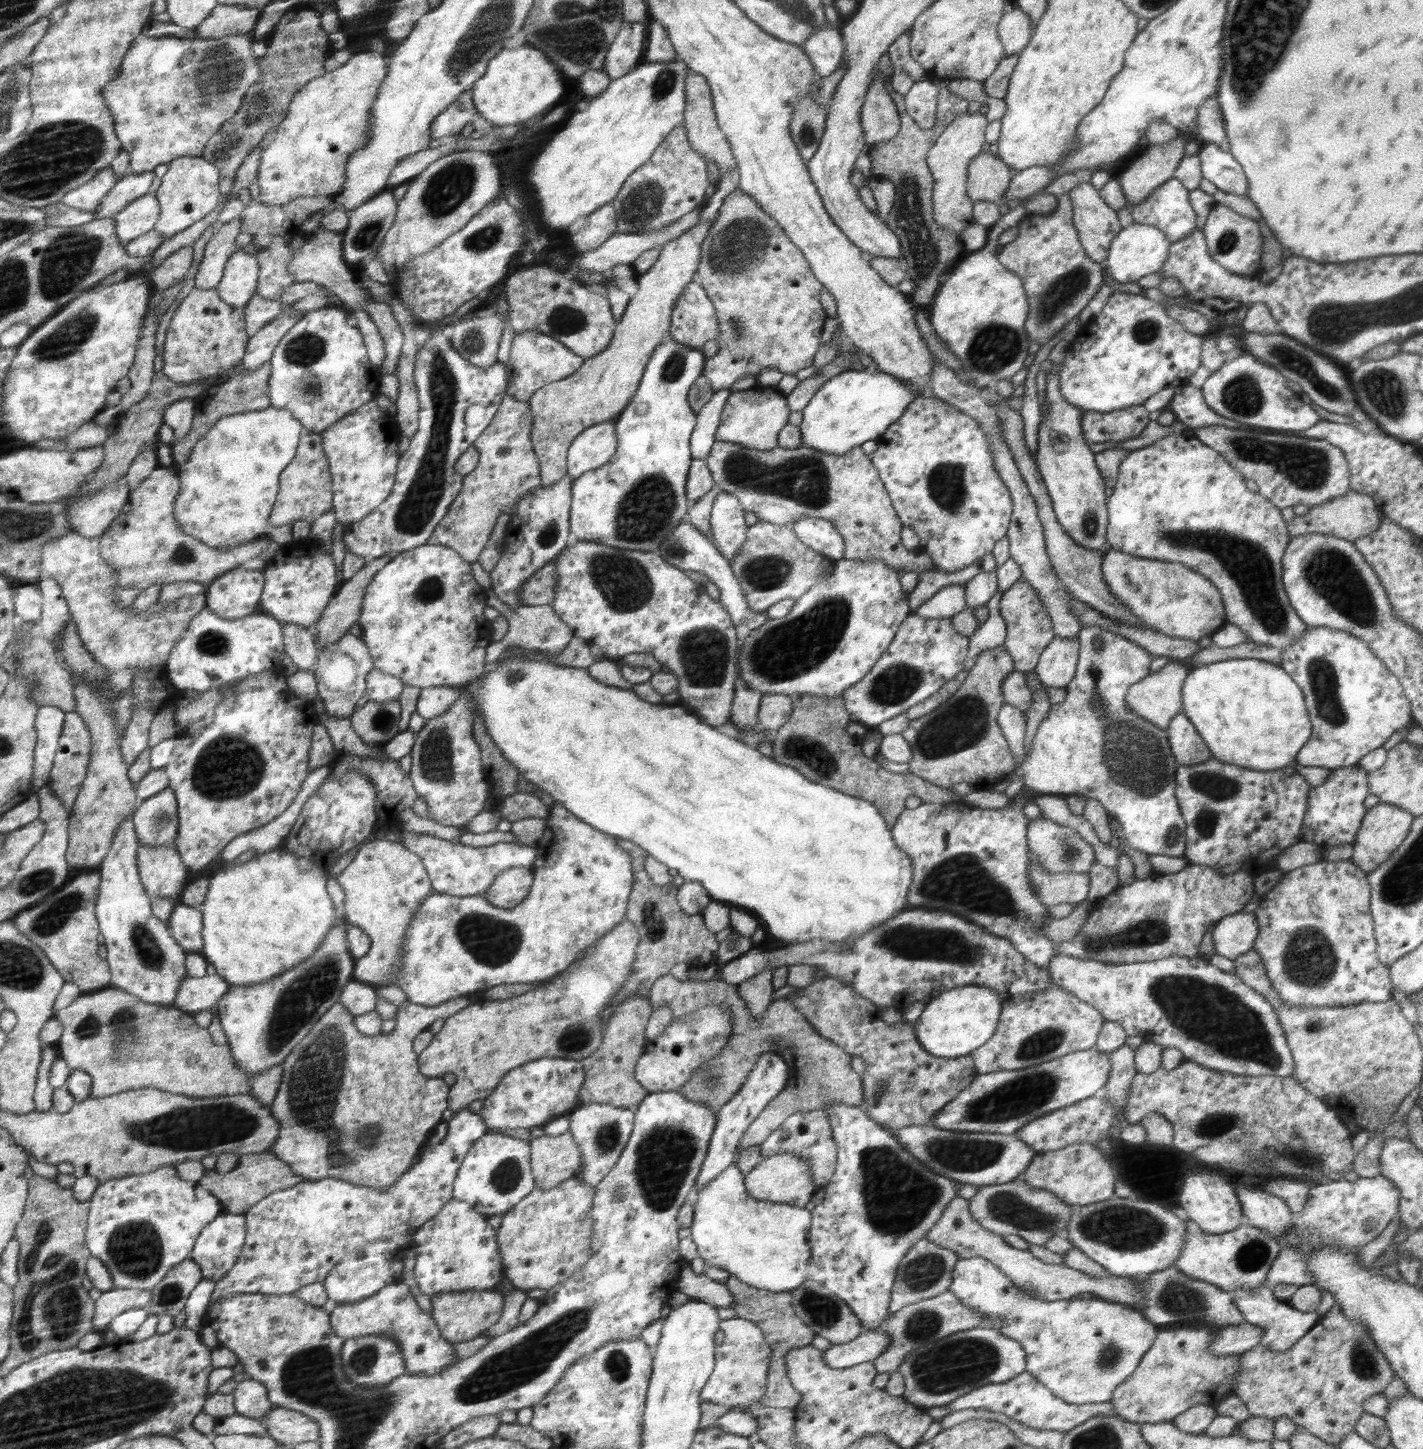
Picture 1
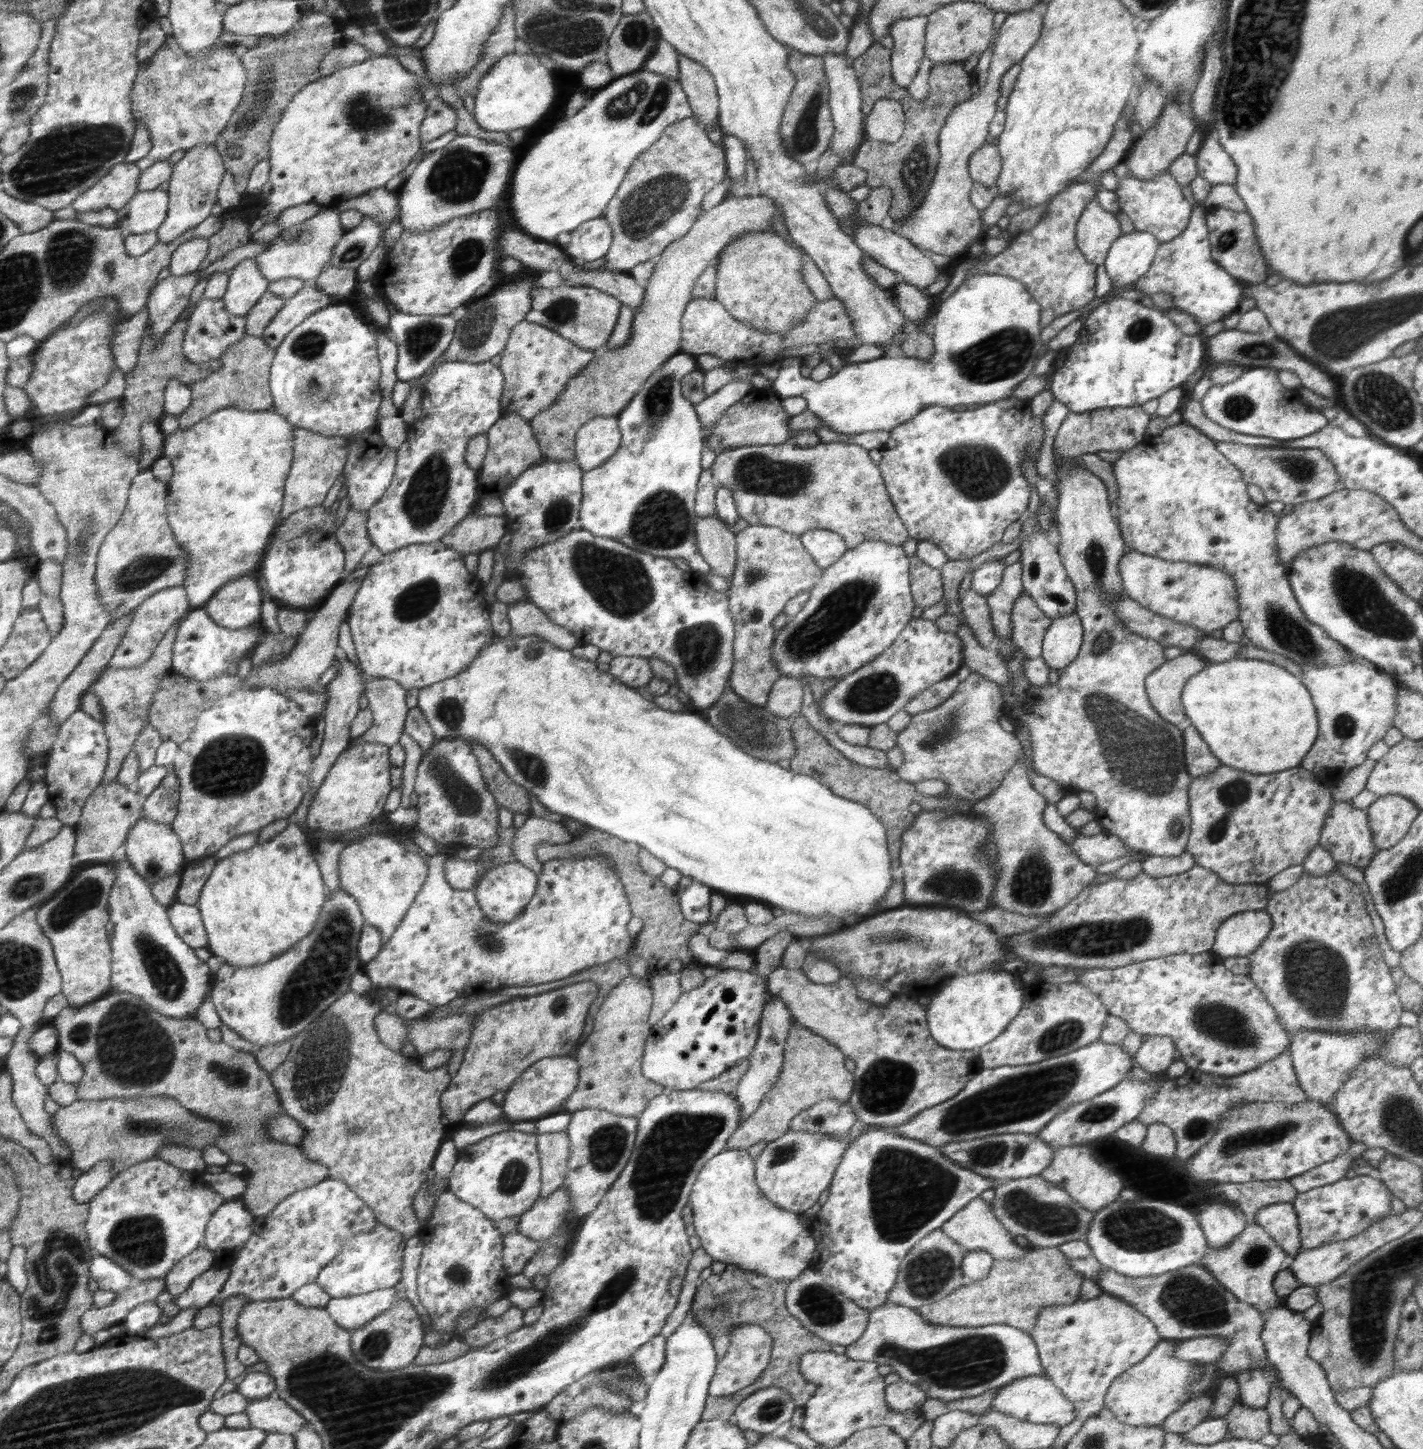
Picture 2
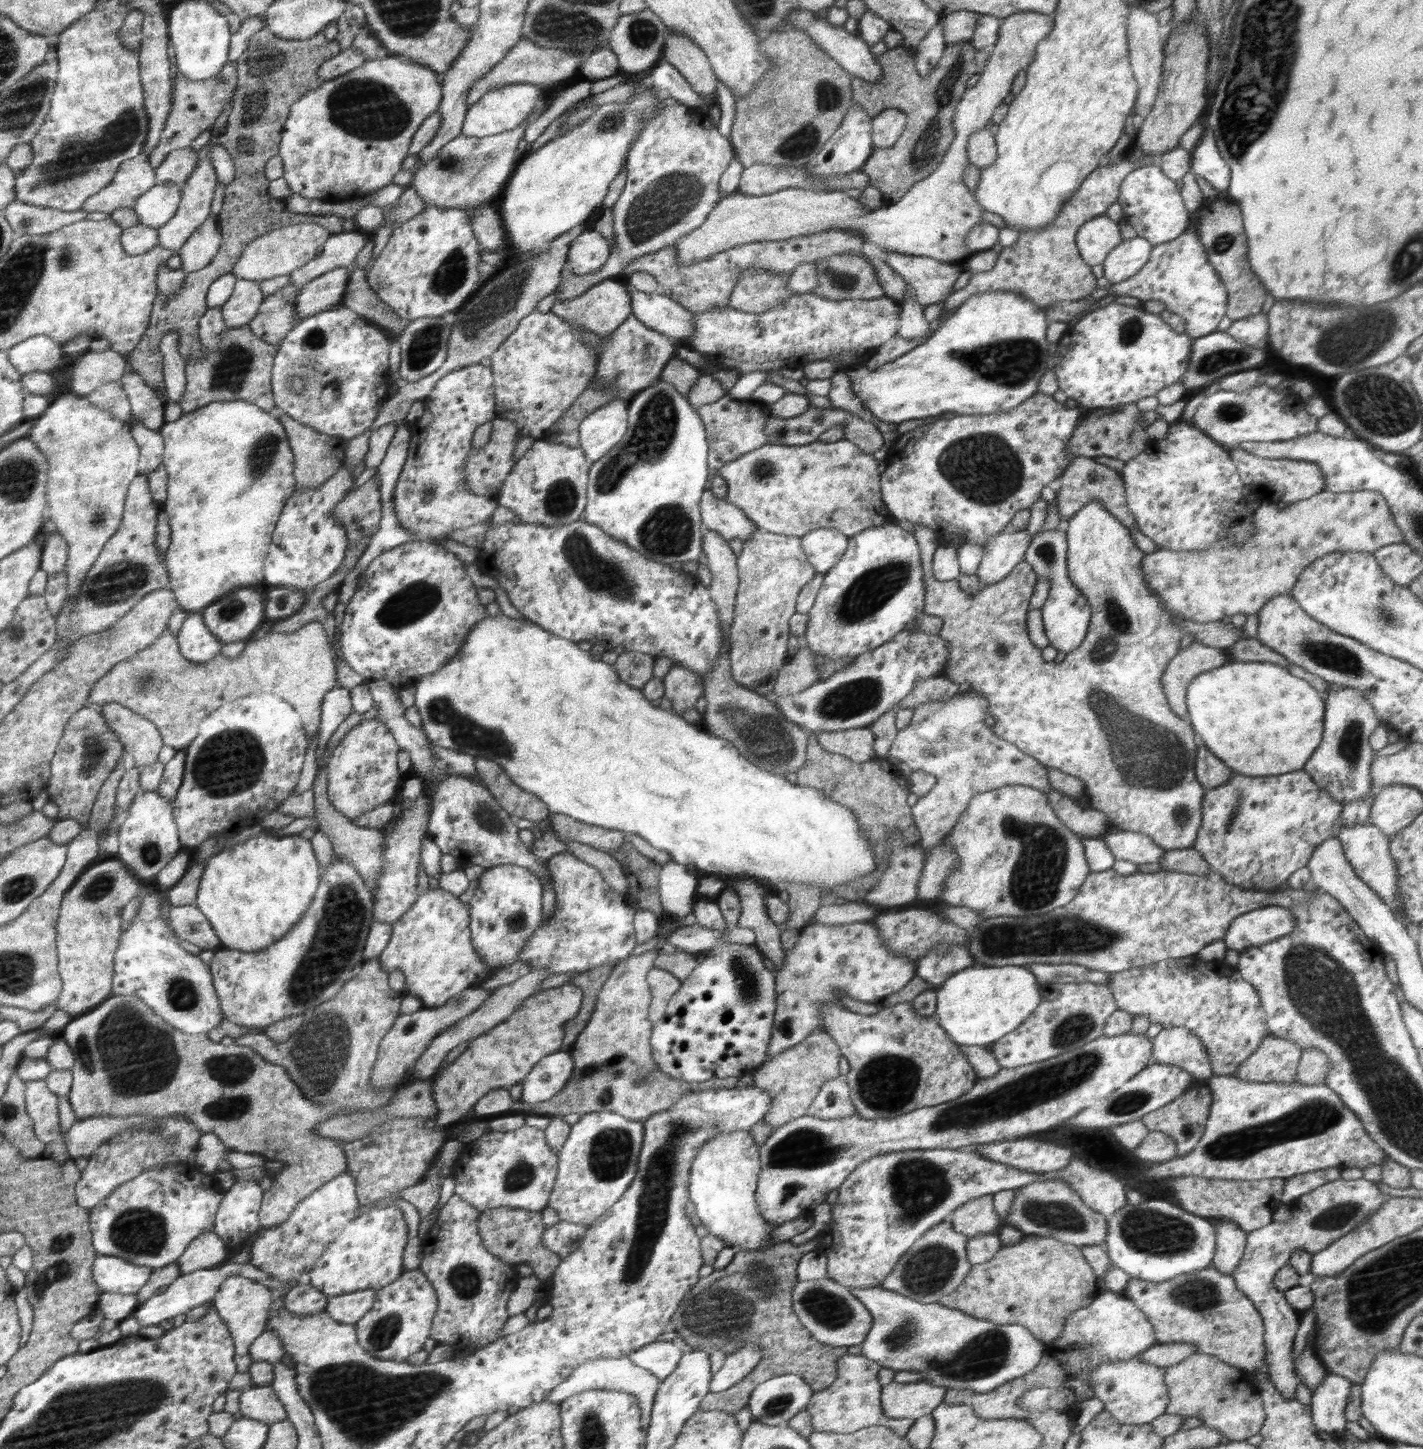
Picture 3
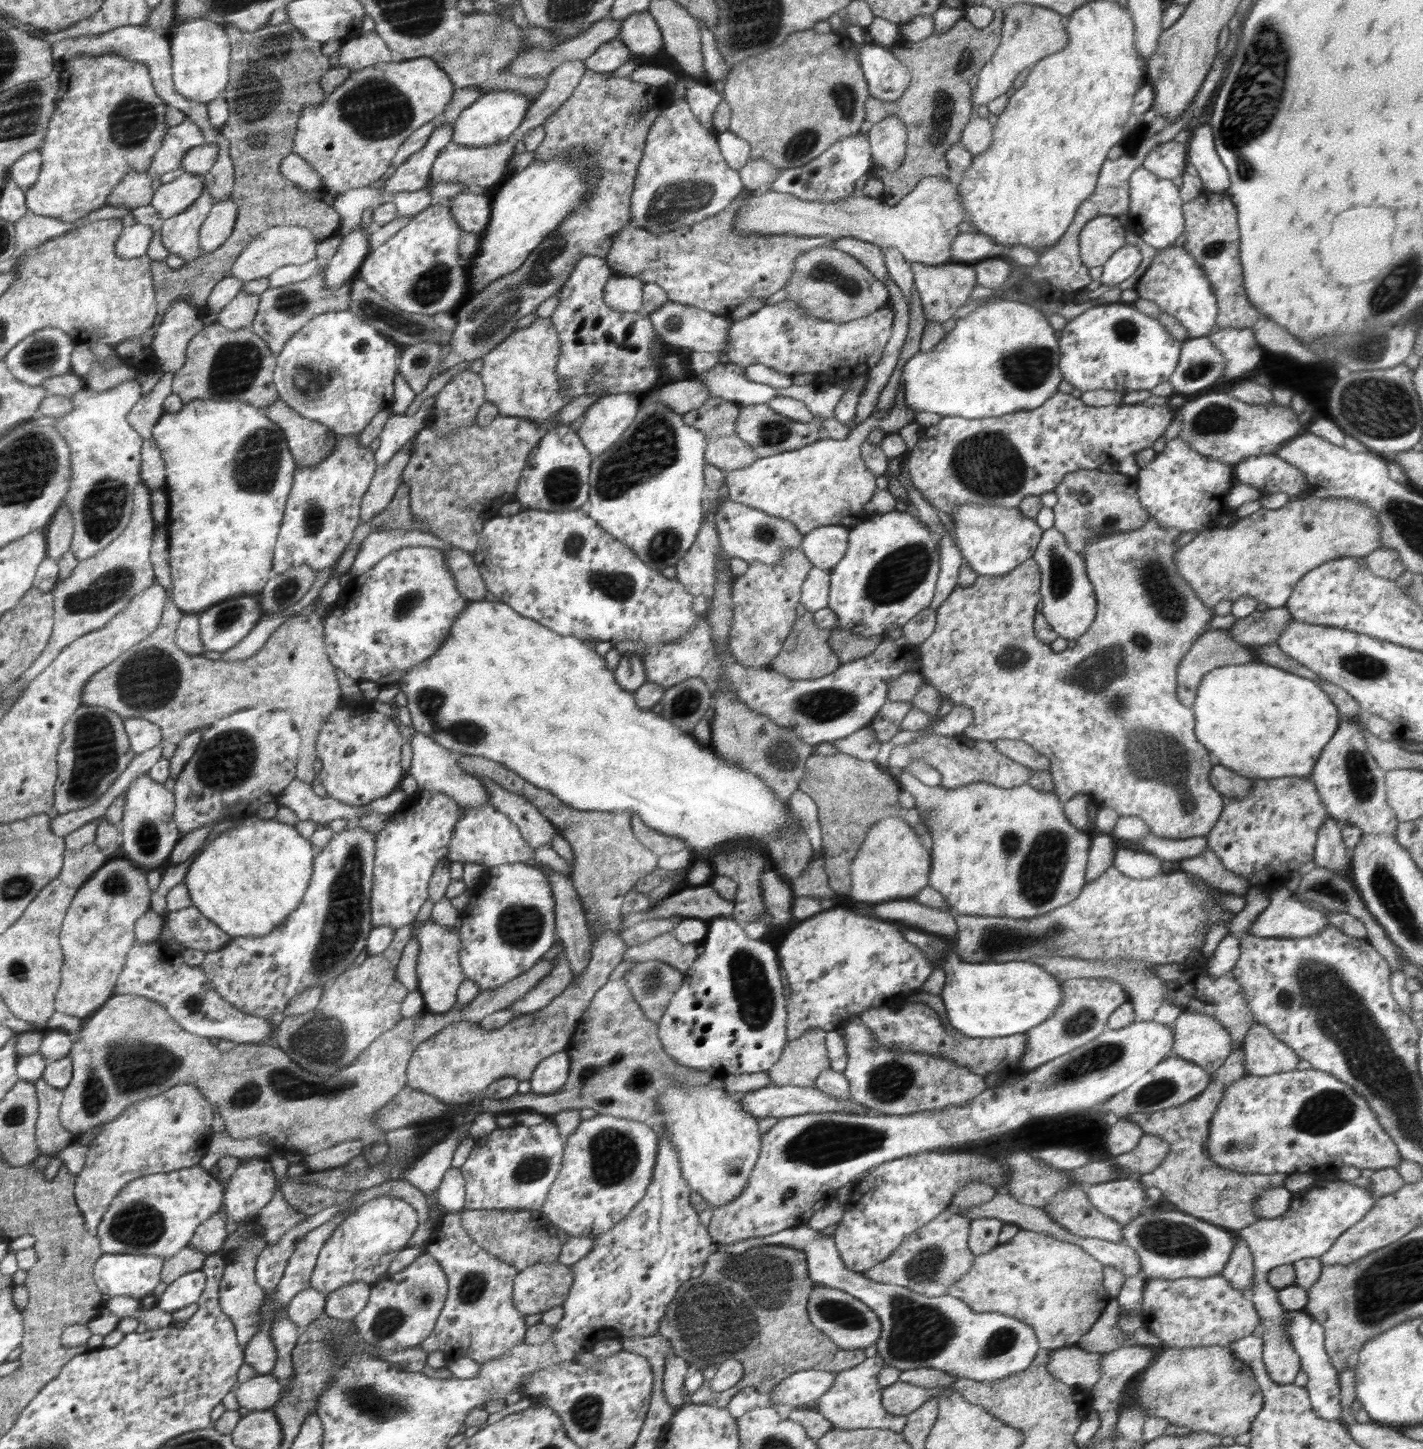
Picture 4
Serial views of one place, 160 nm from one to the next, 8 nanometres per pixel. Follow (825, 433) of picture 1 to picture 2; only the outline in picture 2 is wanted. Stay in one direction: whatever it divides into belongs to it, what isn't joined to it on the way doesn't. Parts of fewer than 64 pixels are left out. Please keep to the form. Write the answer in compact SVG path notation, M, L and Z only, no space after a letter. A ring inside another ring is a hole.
M972 270L970 278L966 278L961 286L956 288L956 292L952 296L948 296L944 301L938 304L933 310L932 324L933 329L933 345L935 353L929 360L920 360L919 358L906 357L888 357L882 356L874 360L864 361L859 363L848 364L843 369L840 369L836 375L830 375L824 382L814 382L812 377L804 377L800 373L800 358L790 357L786 358L780 366L780 373L776 377L776 381L773 383L773 392L781 399L789 398L792 396L800 396L807 402L807 408L819 418L822 418L823 424L828 426L832 432L840 432L842 434L848 434L848 436L856 436L856 434L862 434L863 432L872 432L878 430L892 431L893 428L900 427L901 424L908 422L913 416L916 416L922 412L926 407L940 405L953 407L958 404L988 404L994 401L1002 399L1009 399L1012 397L1013 391L1017 386L1025 380L1027 376L1032 374L1032 368L1036 365L1038 360L1036 356L1046 352L1045 345L1040 340L1040 314L1041 306L1028 294L1027 289L1022 282L1008 278L1006 276L998 276L998 274L978 274Z

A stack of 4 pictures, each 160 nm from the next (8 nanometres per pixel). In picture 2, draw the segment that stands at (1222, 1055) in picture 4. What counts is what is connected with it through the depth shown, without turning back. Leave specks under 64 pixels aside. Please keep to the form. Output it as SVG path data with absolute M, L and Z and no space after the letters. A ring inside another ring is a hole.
M1152 1036L1142 1041L1134 1064L1149 1073L1166 1071L1174 1059L1180 1059L1169 1036Z

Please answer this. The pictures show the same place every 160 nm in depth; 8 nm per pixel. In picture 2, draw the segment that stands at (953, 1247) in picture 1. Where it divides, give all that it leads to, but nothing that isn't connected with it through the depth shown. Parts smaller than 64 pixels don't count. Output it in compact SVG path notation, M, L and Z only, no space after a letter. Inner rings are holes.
M981 1198L971 1200L964 1209L954 1214L942 1228L946 1236L954 1240L954 1243L965 1248L965 1252L984 1250L996 1260L1017 1260L1024 1257L1024 1247L1014 1242L1014 1238L1004 1229L1004 1226L996 1219L990 1203Z

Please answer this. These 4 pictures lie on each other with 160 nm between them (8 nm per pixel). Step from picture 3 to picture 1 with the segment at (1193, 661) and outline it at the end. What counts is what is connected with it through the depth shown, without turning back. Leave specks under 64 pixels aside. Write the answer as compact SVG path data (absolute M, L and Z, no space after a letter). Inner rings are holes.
M1170 660L1160 671L1149 673L1148 676L1133 684L1127 692L1125 704L1138 716L1155 724L1158 728L1167 730L1172 719L1179 712L1183 712L1181 690L1191 669L1192 666L1184 663L1182 660Z

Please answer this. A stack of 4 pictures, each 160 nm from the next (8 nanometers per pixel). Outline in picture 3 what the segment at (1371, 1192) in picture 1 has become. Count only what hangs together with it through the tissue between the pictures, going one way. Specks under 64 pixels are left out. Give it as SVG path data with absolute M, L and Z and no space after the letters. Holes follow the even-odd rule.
M1360 1178L1355 1180L1338 1179L1323 1184L1306 1194L1287 1203L1292 1217L1287 1223L1272 1222L1259 1230L1247 1234L1244 1256L1238 1263L1236 1272L1231 1274L1238 1291L1242 1291L1258 1309L1262 1317L1264 1333L1264 1350L1266 1350L1267 1369L1274 1388L1285 1400L1295 1398L1299 1383L1293 1365L1294 1337L1300 1324L1300 1314L1286 1299L1283 1292L1273 1287L1273 1277L1283 1266L1288 1265L1292 1252L1316 1254L1358 1229L1372 1214L1385 1203L1382 1186Z

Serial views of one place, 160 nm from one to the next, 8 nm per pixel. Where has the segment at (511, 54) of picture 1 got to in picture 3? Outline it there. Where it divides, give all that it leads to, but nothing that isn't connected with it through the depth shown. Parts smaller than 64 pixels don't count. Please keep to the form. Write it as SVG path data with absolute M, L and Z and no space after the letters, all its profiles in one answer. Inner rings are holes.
M530 83L504 84L488 89L478 102L467 108L461 133L464 136L482 138L520 127L540 102L540 94L540 87Z

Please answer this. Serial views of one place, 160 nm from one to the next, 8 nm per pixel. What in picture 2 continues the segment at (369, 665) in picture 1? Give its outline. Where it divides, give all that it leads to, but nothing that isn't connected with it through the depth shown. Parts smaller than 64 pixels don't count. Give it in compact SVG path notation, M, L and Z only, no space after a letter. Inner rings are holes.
M345 654L339 656L337 660L337 675L325 686L327 688L327 707L323 714L325 722L324 740L318 757L314 760L313 775L310 776L310 791L312 792L312 802L316 798L316 792L321 790L321 784L329 775L333 765L342 756L342 752L350 746L352 738L349 733L352 731L353 720L360 711L361 696L363 696L363 686L365 686L366 674L361 665L353 664Z

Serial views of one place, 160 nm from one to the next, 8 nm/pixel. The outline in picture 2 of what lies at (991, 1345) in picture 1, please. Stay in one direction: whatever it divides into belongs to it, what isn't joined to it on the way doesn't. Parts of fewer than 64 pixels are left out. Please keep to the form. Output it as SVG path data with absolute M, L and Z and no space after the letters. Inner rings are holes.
M891 1302L870 1310L865 1331L856 1343L846 1348L845 1354L850 1360L876 1361L880 1366L890 1365L900 1379L910 1381L925 1389L928 1398L937 1398L946 1402L959 1398L972 1398L1025 1376L1046 1377L1034 1341L1029 1333L1022 1329L1007 1324L987 1324L982 1327L933 1324L932 1321L921 1316L916 1308L908 1308L906 1305Z

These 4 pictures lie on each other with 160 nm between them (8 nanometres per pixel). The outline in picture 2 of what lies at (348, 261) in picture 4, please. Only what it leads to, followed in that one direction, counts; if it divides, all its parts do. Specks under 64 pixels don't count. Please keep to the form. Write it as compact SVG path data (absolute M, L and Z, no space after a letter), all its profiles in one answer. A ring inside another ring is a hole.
M306 282L292 299L285 301L285 306L281 308L277 317L260 337L266 340L270 348L276 350L284 337L296 326L299 326L308 316L318 312L321 308L331 305L331 298L318 289L316 282Z

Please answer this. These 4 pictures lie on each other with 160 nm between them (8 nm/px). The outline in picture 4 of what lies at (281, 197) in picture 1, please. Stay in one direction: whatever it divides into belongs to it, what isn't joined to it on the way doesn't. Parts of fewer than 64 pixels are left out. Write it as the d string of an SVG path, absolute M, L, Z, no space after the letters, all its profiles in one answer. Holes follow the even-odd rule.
M427 57L379 62L350 73L350 76L325 96L324 102L305 108L298 122L296 146L299 154L321 178L320 190L346 192L372 186L393 164L401 144L418 128L442 114L456 92L449 73Z

